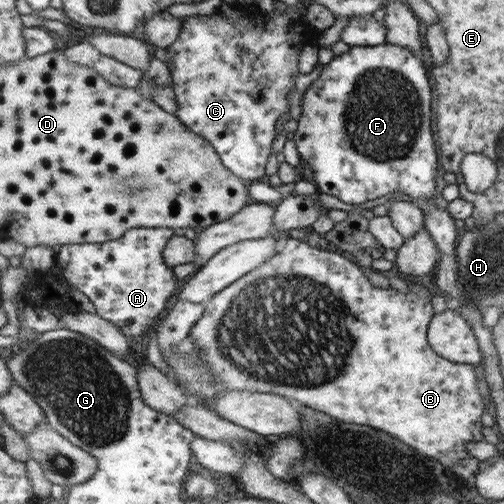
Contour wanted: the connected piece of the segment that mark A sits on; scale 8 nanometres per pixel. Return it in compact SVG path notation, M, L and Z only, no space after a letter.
M169 227L134 228L109 242L65 245L57 253L56 262L65 270L69 282L88 297L99 316L119 326L123 334L139 336L157 324L179 290L179 277L164 257L164 250L174 236L175 232Z

